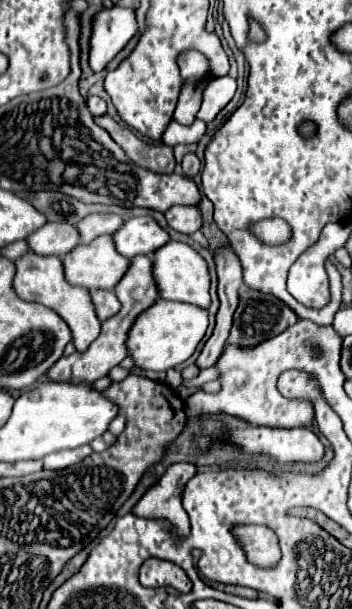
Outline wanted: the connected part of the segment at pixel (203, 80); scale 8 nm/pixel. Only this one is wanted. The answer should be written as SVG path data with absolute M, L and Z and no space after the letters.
M190 49L181 53L179 57L179 67L181 67L181 95L179 103L175 109L175 121L181 125L191 125L195 121L195 115L201 107L201 95L203 89L209 85L213 79L209 75L209 59L199 53L199 51Z

